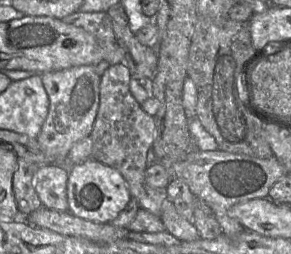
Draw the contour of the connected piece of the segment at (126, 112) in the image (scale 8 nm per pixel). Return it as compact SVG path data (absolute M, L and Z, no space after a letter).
M124 63L110 65L100 77L99 107L90 134L92 140L91 157L116 169L126 181L131 197L138 201L140 207L160 217L162 204L167 199L166 189L153 188L147 184L145 179L147 154L152 147L155 137L155 118L144 112L140 104L131 94L129 88L130 79L130 70Z

